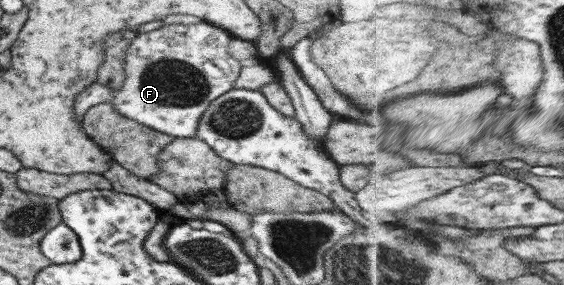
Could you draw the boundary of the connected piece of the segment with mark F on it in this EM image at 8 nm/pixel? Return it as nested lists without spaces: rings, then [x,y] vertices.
[[[199,22],[199,24],[167,24],[160,28],[140,33],[125,45],[123,49],[123,83],[113,89],[113,97],[108,103],[113,110],[129,120],[143,124],[157,132],[170,137],[193,137],[197,121],[206,110],[207,105],[225,92],[233,89],[241,65],[239,60],[227,54],[227,47],[233,37],[216,26]]]

